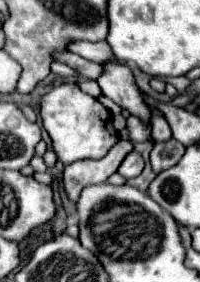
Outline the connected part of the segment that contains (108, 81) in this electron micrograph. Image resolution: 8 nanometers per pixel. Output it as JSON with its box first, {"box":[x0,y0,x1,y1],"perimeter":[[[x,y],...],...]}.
{"box":[96,60,150,120],"perimeter":[[[118,60],[118,62],[102,64],[102,70],[104,72],[96,80],[102,94],[112,98],[118,106],[130,110],[132,116],[138,116],[142,120],[150,120],[150,112],[148,112],[144,98],[136,86],[130,66],[122,60]]]}

